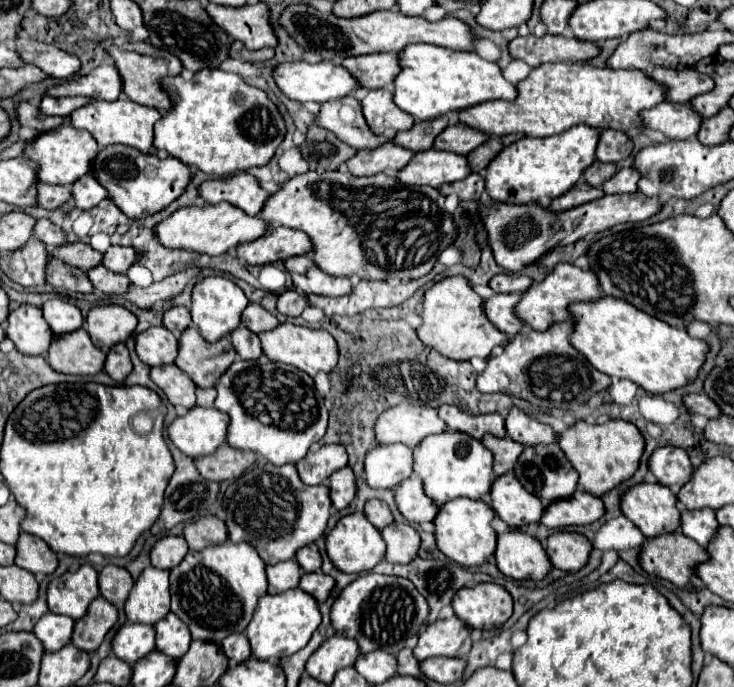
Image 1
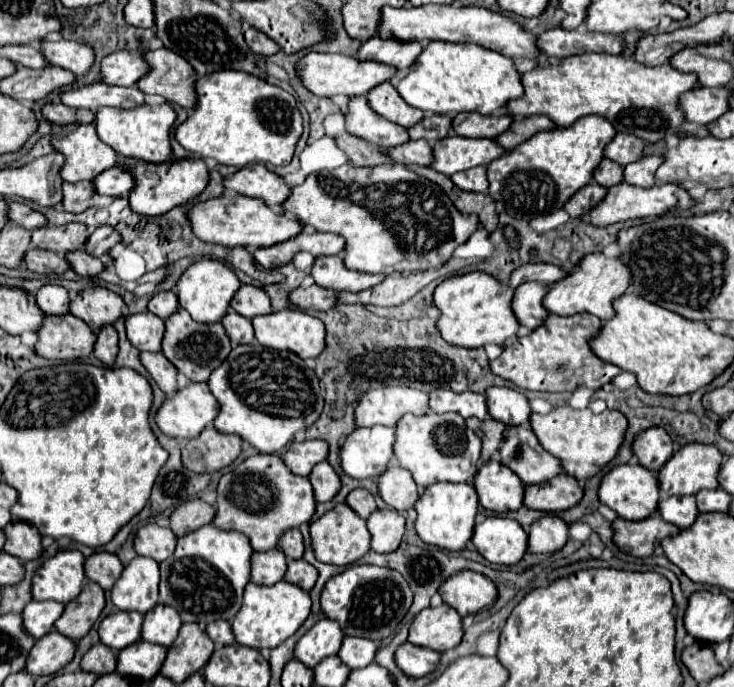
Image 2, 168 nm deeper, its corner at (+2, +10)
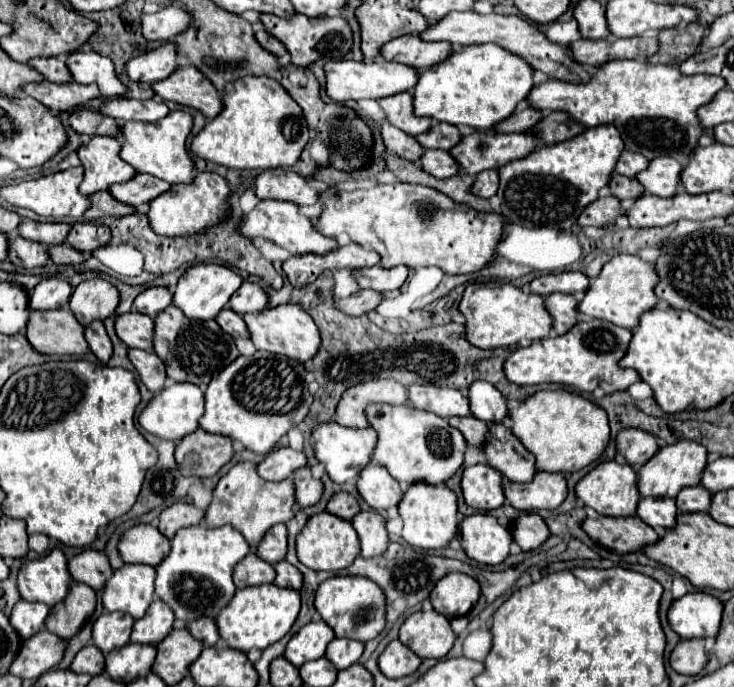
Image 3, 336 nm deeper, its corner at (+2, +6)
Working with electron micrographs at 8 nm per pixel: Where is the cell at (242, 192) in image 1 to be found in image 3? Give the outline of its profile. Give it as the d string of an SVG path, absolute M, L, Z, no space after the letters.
M264 170L256 180L256 196L260 200L274 198L294 202L298 206L310 206L318 200L318 190L294 170Z

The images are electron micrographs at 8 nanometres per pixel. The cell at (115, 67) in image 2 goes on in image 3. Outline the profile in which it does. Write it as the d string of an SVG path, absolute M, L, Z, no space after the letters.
M174 42L162 44L160 48L154 48L138 58L132 58L126 64L126 72L130 80L138 80L146 84L154 84L168 78L176 68L178 68L178 62L176 62Z

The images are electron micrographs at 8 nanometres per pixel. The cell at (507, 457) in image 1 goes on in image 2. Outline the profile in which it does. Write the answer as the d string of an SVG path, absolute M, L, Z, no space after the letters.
M468 418L466 424L480 436L482 440L482 458L490 460L494 452L500 450L502 440L504 440L504 430L506 426L494 418L478 420L478 418Z

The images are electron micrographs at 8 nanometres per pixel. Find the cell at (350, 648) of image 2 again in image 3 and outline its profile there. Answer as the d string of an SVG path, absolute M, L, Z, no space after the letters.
M334 638L328 648L326 648L326 658L338 668L338 670L344 670L352 664L356 664L360 660L364 652L364 644L362 642L354 642L354 640L348 640L348 638Z

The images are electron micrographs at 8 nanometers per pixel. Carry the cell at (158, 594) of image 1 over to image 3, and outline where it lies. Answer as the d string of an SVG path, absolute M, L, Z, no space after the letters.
M124 564L114 570L102 590L104 610L120 610L134 618L142 618L154 600L154 578L156 570L146 564Z

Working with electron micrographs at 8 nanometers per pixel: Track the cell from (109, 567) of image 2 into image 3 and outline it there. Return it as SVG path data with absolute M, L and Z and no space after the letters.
M84 550L74 558L70 558L68 570L76 582L88 584L94 590L100 590L112 576L112 568L106 554L98 550Z

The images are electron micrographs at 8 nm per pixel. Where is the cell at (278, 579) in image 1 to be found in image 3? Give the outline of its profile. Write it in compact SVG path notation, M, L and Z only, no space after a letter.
M250 552L246 558L242 558L242 562L238 562L236 570L234 570L234 584L240 588L246 586L258 586L258 584L270 584L274 582L276 572L274 566L260 560L254 552Z

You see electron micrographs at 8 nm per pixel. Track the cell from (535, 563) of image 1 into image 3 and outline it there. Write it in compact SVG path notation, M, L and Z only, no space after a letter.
M472 514L460 522L460 542L462 542L464 552L472 560L476 560L480 564L488 564L488 566L498 566L508 556L508 550L512 544L512 532L508 528L500 526L498 520L490 514Z

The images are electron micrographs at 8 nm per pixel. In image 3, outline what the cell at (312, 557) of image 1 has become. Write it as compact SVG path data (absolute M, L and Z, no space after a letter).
M284 524L272 526L264 534L262 544L256 546L256 554L262 560L266 560L268 564L276 564L276 562L284 560L284 556L286 556L286 538L288 538L288 532L286 532Z

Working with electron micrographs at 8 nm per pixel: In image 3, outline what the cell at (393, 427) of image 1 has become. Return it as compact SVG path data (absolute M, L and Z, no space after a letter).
M368 380L356 386L350 386L336 404L334 422L348 428L366 428L368 420L364 416L364 408L372 402L386 402L386 404L404 404L408 400L406 388L396 380Z

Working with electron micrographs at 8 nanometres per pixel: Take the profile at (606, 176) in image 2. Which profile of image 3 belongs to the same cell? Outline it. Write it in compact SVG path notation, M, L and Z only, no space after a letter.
M612 174L612 180L610 180L608 186L610 186L612 194L620 200L636 200L644 192L644 186L638 184L636 178L626 178L626 176L620 176L620 174Z

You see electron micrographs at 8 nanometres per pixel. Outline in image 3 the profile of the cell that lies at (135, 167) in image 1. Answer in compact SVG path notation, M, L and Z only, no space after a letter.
M200 172L192 184L174 184L166 194L160 194L150 202L150 212L148 212L150 226L156 234L170 236L170 238L176 236L190 238L190 236L204 234L208 228L216 226L220 220L228 216L230 194L232 190L222 176L214 172Z

